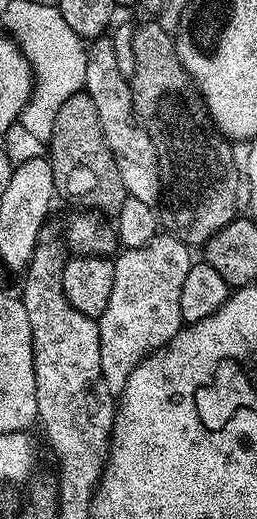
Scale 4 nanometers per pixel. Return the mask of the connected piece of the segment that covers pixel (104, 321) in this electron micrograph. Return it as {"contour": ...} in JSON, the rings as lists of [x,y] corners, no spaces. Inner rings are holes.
{"contour":[[[157,235],[145,247],[123,249],[114,258],[113,295],[109,295],[109,307],[99,318],[99,334],[101,335],[101,375],[105,375],[105,383],[112,395],[121,395],[125,391],[125,383],[129,383],[129,375],[144,361],[150,353],[167,345],[173,335],[184,328],[181,315],[181,287],[185,284],[185,275],[189,275],[189,267],[193,264],[192,250],[176,237]]]}

